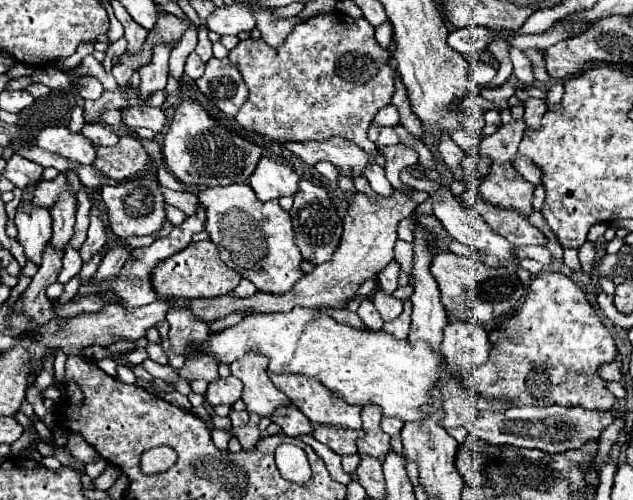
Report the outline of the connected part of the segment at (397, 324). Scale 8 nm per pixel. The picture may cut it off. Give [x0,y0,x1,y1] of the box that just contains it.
[382,300,412,340]

